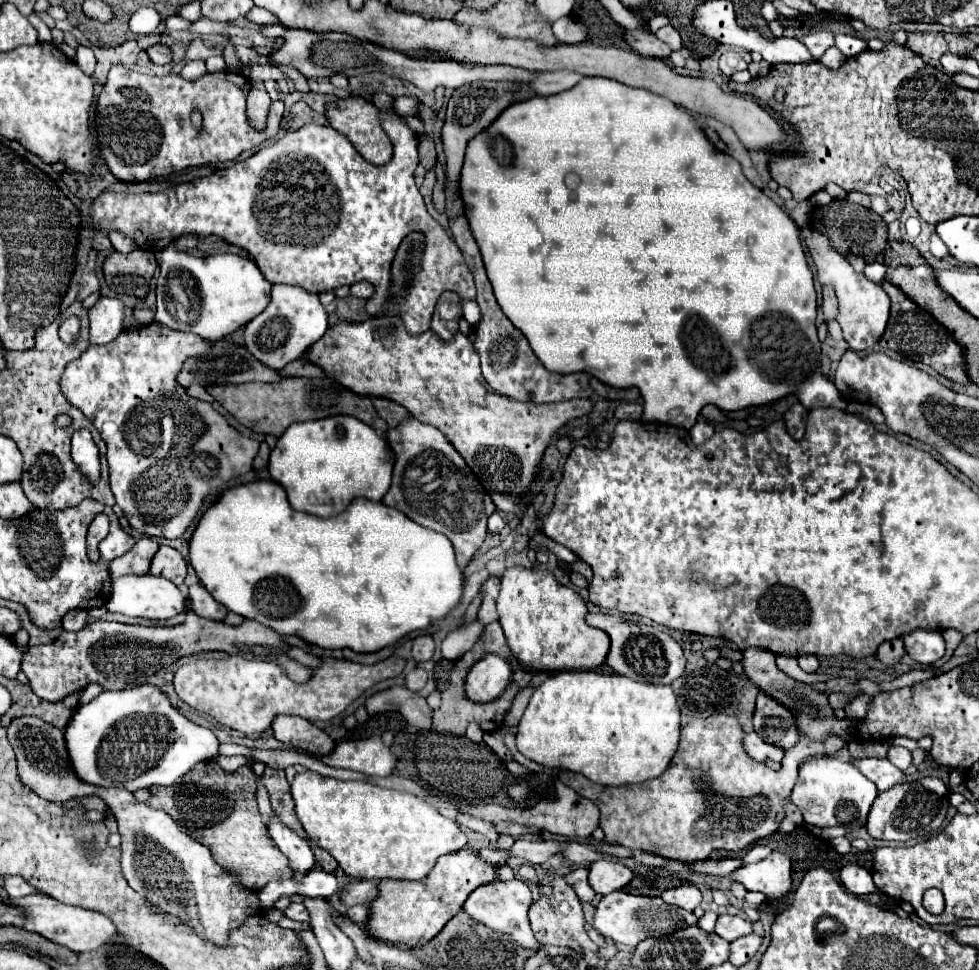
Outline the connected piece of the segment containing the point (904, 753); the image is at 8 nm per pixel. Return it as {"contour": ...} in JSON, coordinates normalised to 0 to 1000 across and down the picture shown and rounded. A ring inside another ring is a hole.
{"contour":[[[909,768],[909,772],[907,772],[907,785],[911,785],[919,793],[927,793],[932,789],[932,776],[927,772],[923,772],[923,770]]]}

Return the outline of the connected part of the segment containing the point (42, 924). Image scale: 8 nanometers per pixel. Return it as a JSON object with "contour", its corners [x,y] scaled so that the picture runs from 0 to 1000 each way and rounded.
{"contour":[[[37,921],[37,923],[29,923],[25,927],[8,927],[8,931],[12,933],[20,933],[27,937],[27,952],[25,956],[29,960],[41,962],[47,968],[61,972],[65,976],[69,976],[76,982],[86,982],[86,980],[98,980],[110,972],[116,970],[118,966],[118,956],[114,954],[114,949],[104,943],[104,941],[96,941],[84,935],[74,935],[74,933],[65,933],[45,921]]]}

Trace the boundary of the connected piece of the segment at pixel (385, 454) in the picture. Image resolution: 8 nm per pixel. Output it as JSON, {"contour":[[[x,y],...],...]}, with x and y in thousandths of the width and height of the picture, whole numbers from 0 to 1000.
{"contour":[[[341,428],[298,436],[290,448],[284,451],[276,467],[274,486],[278,496],[290,502],[298,525],[311,527],[313,516],[321,510],[325,519],[341,521],[349,527],[364,512],[388,516],[394,510],[400,494],[400,463],[392,451],[368,432]]]}

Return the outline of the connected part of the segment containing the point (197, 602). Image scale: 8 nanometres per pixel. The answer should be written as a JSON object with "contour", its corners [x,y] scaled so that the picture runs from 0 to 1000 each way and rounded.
{"contour":[[[204,601],[192,605],[192,622],[196,630],[200,630],[202,634],[208,634],[210,638],[227,640],[229,634],[233,632],[233,628],[227,622],[223,622]]]}

